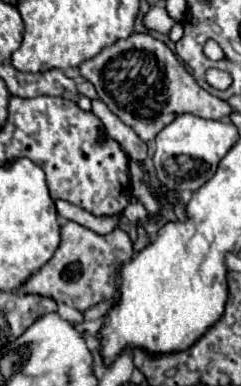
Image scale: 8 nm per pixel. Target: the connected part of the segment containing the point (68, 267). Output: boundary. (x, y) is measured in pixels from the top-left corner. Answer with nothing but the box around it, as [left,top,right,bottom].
[17,222,133,312]

